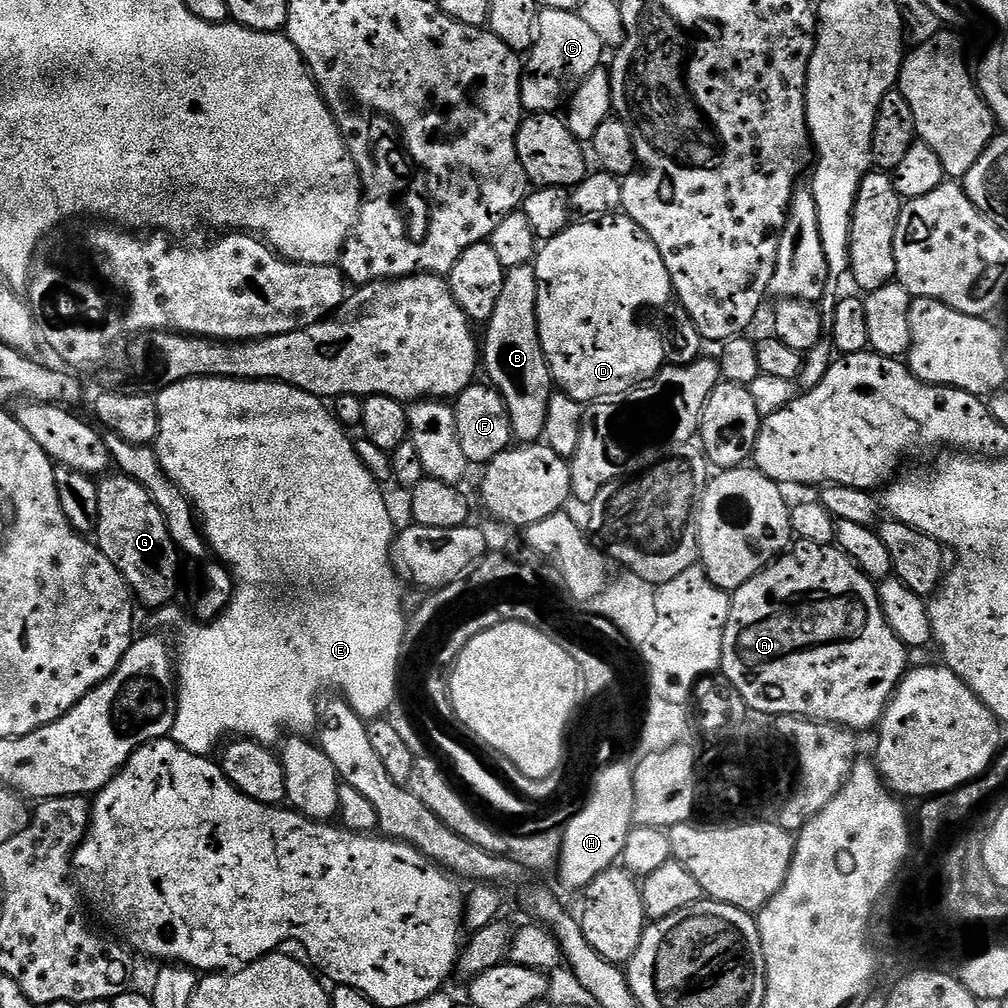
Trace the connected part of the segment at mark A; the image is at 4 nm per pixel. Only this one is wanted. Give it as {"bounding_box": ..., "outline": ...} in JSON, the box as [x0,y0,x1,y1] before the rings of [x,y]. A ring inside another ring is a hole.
{"bounding_box":[719,544,909,730],"outline":[[[804,544],[799,547],[793,547],[787,554],[759,572],[757,576],[750,578],[750,582],[746,582],[741,588],[731,593],[732,609],[724,631],[719,671],[736,687],[738,694],[742,694],[742,698],[753,713],[765,712],[764,716],[768,718],[784,715],[800,716],[806,720],[818,720],[821,724],[840,724],[844,728],[853,730],[875,729],[883,718],[888,703],[892,701],[892,696],[896,693],[900,681],[909,671],[909,649],[896,637],[894,630],[886,622],[877,585],[861,572],[859,566],[847,554],[841,552],[839,547],[826,544]]]}

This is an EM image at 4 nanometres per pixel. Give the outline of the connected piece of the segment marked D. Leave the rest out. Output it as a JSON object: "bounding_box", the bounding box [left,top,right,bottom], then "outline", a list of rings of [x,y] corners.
{"bounding_box":[534,214,673,406],"outline":[[[616,214],[611,218],[600,218],[595,222],[580,222],[584,224],[569,223],[568,228],[562,234],[554,238],[543,241],[542,247],[537,251],[534,261],[536,269],[536,281],[538,282],[538,302],[536,303],[536,321],[538,322],[538,334],[542,342],[542,350],[548,359],[548,365],[552,371],[552,379],[555,387],[561,392],[565,392],[570,398],[574,398],[585,406],[606,400],[614,396],[620,396],[624,392],[629,392],[637,384],[644,384],[651,380],[661,368],[665,367],[666,357],[664,354],[664,337],[652,328],[643,328],[636,321],[636,315],[643,308],[660,308],[669,299],[673,299],[672,279],[666,270],[666,262],[662,262],[662,254],[658,246],[626,214]]]}

